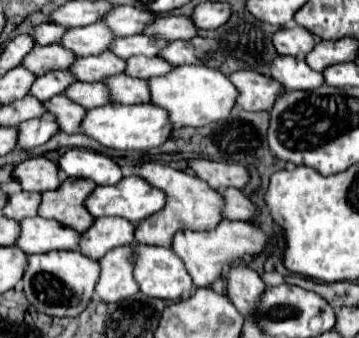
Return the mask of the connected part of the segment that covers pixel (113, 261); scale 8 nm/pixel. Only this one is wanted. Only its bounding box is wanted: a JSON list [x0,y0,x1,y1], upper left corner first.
[96,245,140,301]

